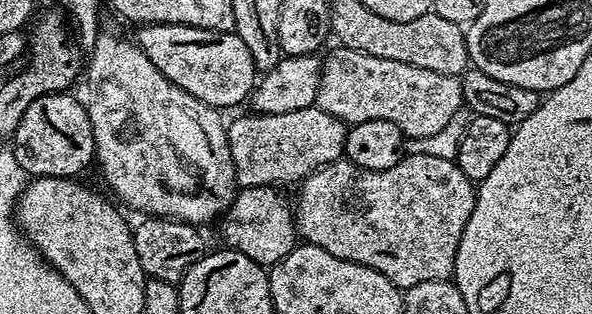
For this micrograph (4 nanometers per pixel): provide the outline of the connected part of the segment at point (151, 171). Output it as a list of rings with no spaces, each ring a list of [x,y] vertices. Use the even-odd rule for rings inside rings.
[[[101,33],[93,41],[93,50],[88,50],[87,64],[83,69],[83,82],[85,81],[85,97],[83,96],[83,104],[87,111],[87,119],[91,119],[91,131],[95,139],[96,168],[101,168],[101,173],[105,176],[105,181],[109,184],[108,192],[126,210],[134,209],[137,213],[145,213],[149,219],[168,219],[171,221],[181,221],[184,225],[194,227],[202,227],[201,225],[209,225],[213,220],[224,218],[229,212],[229,208],[233,206],[239,192],[237,184],[237,172],[235,171],[235,163],[231,159],[231,147],[229,146],[229,131],[227,121],[218,110],[212,105],[203,103],[199,99],[195,99],[195,95],[187,95],[187,91],[183,91],[183,87],[175,87],[175,83],[171,83],[171,79],[167,79],[163,75],[163,71],[159,71],[159,67],[155,67],[155,63],[151,63],[151,59],[147,59],[147,55],[137,44],[136,40],[125,37],[116,37],[113,33]]]

